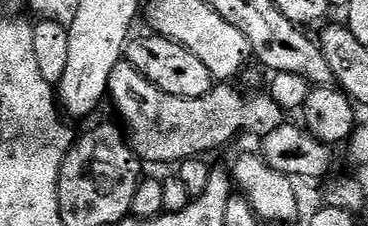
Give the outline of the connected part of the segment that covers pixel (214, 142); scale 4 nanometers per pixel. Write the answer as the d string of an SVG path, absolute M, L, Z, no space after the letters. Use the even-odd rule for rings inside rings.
M125 61L112 69L108 99L114 102L122 118L121 126L130 150L147 164L177 165L183 159L205 156L205 151L214 151L245 131L261 137L284 122L282 107L268 93L242 96L234 85L215 85L204 97L172 97Z

